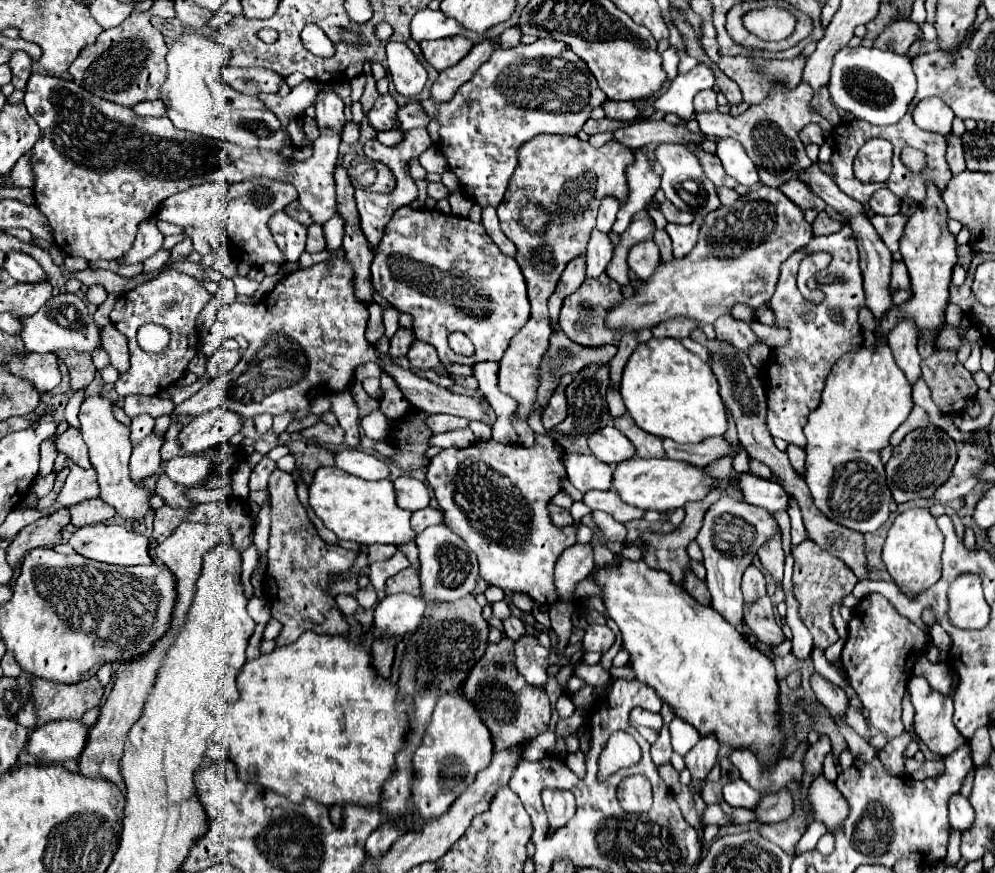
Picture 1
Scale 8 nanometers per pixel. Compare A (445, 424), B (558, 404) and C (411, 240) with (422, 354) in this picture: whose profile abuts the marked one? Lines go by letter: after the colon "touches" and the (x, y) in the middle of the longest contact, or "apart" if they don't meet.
A: apart
B: apart
C: touches (432, 346)

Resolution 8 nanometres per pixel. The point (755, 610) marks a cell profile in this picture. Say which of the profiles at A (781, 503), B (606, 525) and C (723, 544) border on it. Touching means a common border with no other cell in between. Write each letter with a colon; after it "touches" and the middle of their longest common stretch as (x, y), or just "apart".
A: apart
B: apart
C: touches (742, 610)

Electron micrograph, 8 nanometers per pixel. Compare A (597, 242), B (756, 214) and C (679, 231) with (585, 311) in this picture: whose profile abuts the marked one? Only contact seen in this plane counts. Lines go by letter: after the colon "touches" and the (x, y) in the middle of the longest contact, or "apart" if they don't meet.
A: touches (594, 277)
B: touches (607, 314)
C: apart

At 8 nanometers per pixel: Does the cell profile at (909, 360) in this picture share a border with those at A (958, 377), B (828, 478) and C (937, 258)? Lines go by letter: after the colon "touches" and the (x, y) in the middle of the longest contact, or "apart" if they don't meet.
A: touches (920, 369)
B: touches (896, 363)
C: touches (901, 321)

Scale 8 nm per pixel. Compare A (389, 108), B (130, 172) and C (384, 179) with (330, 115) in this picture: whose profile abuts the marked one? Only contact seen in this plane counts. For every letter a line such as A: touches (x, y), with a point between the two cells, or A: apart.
A: apart
B: touches (331, 129)
C: apart

